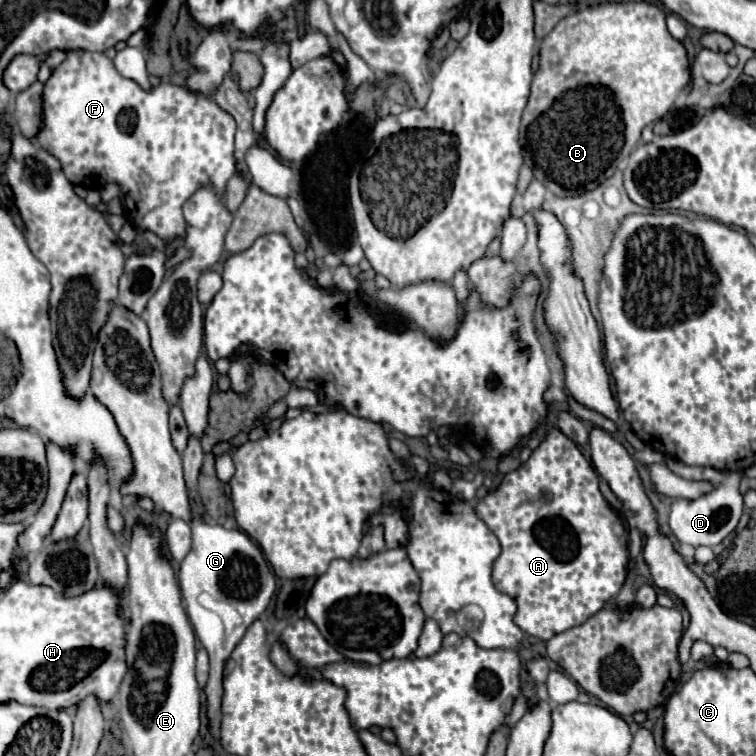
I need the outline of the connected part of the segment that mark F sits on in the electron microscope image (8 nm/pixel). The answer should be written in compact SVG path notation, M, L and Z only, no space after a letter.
M74 49L66 53L66 59L52 71L44 85L44 127L36 135L36 143L50 151L62 161L62 169L70 183L82 185L86 189L102 189L106 183L124 185L128 195L128 185L152 185L150 193L160 193L162 199L140 203L132 199L126 203L126 219L136 229L154 231L162 239L182 237L186 223L182 217L184 201L200 187L212 185L224 191L226 181L234 175L234 131L236 123L232 115L222 111L212 99L196 95L184 87L172 83L162 83L152 91L142 91L132 79L122 77L114 63L104 53L92 53L84 49Z

